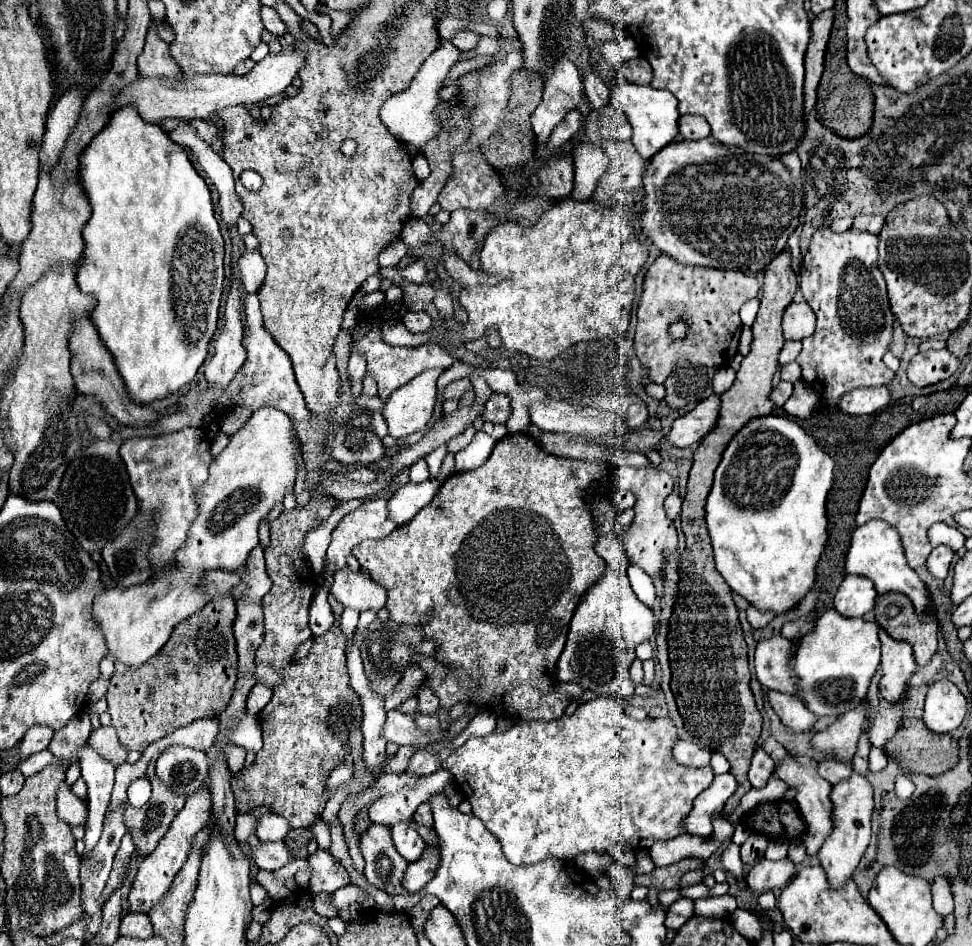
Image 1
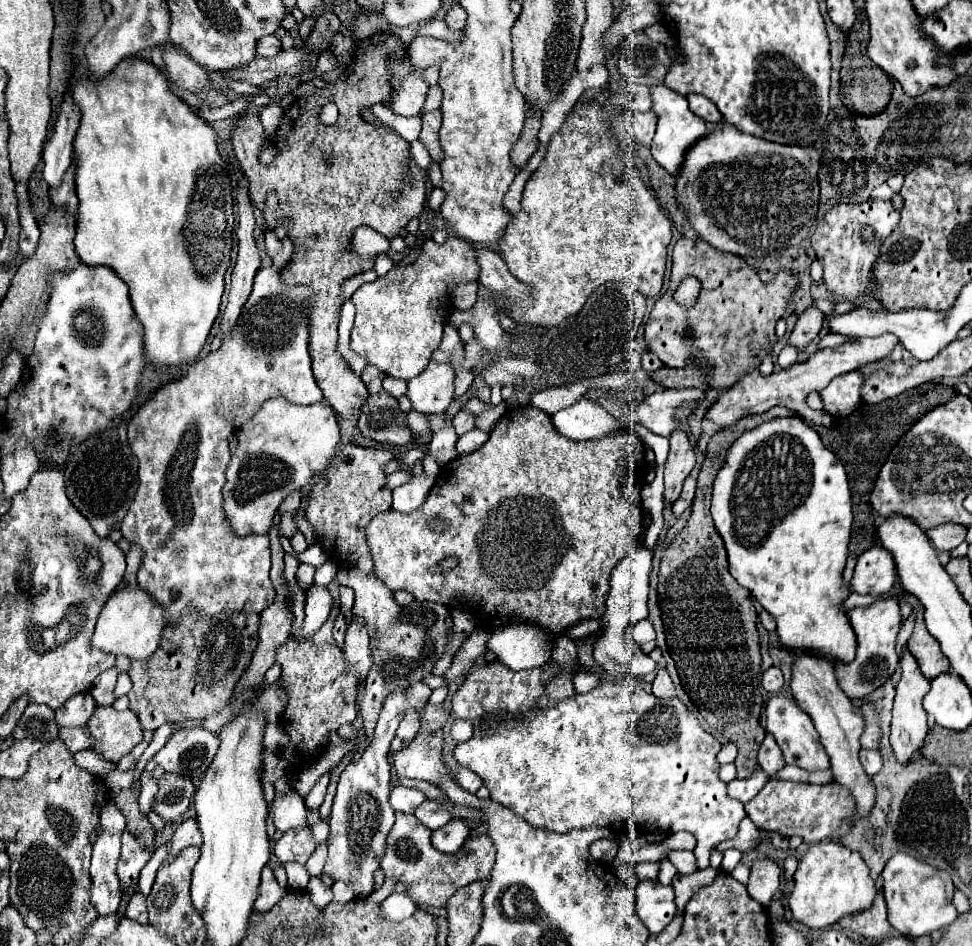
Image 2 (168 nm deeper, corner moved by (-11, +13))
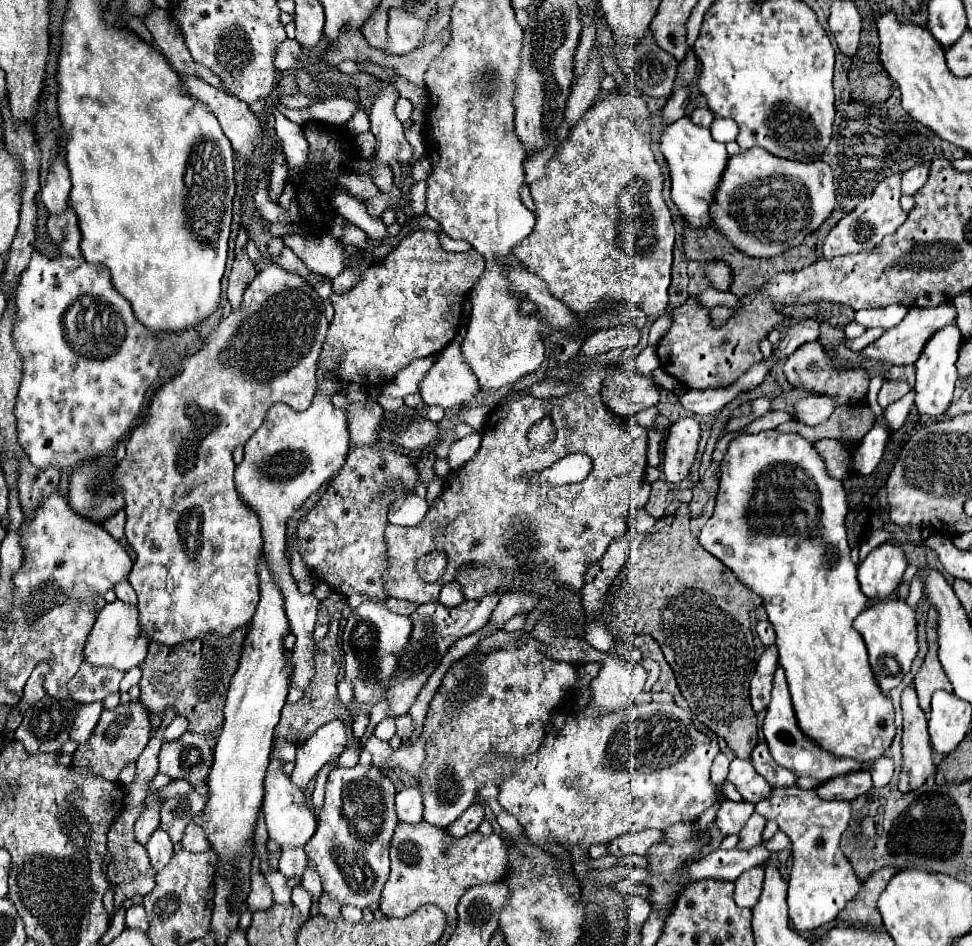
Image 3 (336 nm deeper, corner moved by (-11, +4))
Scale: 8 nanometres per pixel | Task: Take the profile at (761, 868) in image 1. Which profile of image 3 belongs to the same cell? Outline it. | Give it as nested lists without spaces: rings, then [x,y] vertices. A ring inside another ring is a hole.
[[[752,867],[748,871],[744,871],[744,875],[740,875],[740,879],[736,879],[736,903],[740,907],[748,907],[752,909],[760,895],[762,895],[762,885],[764,885],[764,867]]]

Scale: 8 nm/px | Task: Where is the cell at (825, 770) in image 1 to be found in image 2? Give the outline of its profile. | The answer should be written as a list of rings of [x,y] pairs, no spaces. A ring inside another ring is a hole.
[[[860,750],[860,760],[862,760],[862,768],[868,776],[874,776],[880,772],[882,768],[882,754],[880,750]]]

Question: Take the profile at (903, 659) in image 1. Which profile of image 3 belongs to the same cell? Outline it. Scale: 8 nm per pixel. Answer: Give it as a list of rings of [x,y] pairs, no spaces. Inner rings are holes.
[[[908,685],[902,691],[900,707],[904,715],[904,729],[902,729],[902,771],[898,789],[914,791],[934,773],[936,765],[926,727],[926,715],[918,705],[918,695],[912,685]]]

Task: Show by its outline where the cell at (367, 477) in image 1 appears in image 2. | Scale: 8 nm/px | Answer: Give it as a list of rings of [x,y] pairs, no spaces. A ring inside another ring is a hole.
[[[356,444],[342,446],[334,458],[326,476],[312,488],[304,518],[316,532],[318,544],[324,548],[330,562],[342,570],[344,566],[356,566],[362,556],[370,556],[366,542],[368,522],[392,508],[392,491],[386,486],[384,466],[394,458],[386,448],[362,448]]]

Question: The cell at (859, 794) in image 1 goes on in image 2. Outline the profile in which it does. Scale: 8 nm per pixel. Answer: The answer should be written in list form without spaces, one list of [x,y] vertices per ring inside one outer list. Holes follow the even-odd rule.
[[[796,654],[792,656],[792,694],[800,708],[810,714],[824,750],[828,750],[828,756],[832,760],[832,772],[834,780],[842,786],[846,786],[852,796],[856,798],[856,814],[850,818],[862,818],[868,816],[872,806],[874,806],[874,784],[870,776],[860,766],[858,752],[860,752],[860,736],[864,730],[864,720],[852,710],[850,698],[844,694],[844,690],[838,684],[836,672],[830,662],[824,662],[824,658],[816,658],[812,654]]]

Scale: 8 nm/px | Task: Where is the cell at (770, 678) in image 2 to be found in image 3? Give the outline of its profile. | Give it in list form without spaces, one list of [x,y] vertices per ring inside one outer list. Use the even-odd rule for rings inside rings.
[[[770,645],[770,647],[766,647],[764,655],[760,657],[760,661],[756,665],[756,673],[750,681],[750,699],[752,699],[752,707],[756,711],[762,711],[772,699],[776,665],[778,665],[776,645]]]

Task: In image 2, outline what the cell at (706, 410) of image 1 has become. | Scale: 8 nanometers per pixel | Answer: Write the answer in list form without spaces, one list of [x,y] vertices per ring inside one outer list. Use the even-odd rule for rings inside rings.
[[[882,334],[876,338],[858,338],[854,342],[844,342],[842,346],[836,348],[824,348],[818,350],[814,356],[810,356],[806,362],[794,364],[788,370],[780,370],[768,378],[760,376],[758,370],[750,372],[746,378],[742,378],[738,384],[734,384],[728,392],[720,394],[716,404],[706,412],[706,418],[720,424],[720,426],[732,426],[734,422],[738,422],[740,418],[748,416],[748,414],[762,414],[774,406],[786,406],[790,410],[796,410],[804,420],[810,420],[818,426],[826,426],[830,428],[833,425],[833,417],[824,412],[824,410],[810,410],[810,408],[802,408],[804,406],[804,398],[810,392],[820,392],[824,386],[828,386],[828,382],[840,374],[852,372],[862,368],[864,364],[882,360],[886,356],[890,356],[890,352],[894,350],[894,346],[900,344],[900,338],[894,334]]]

